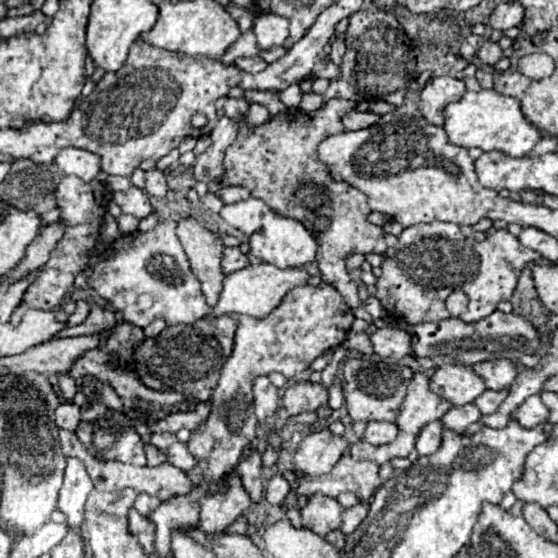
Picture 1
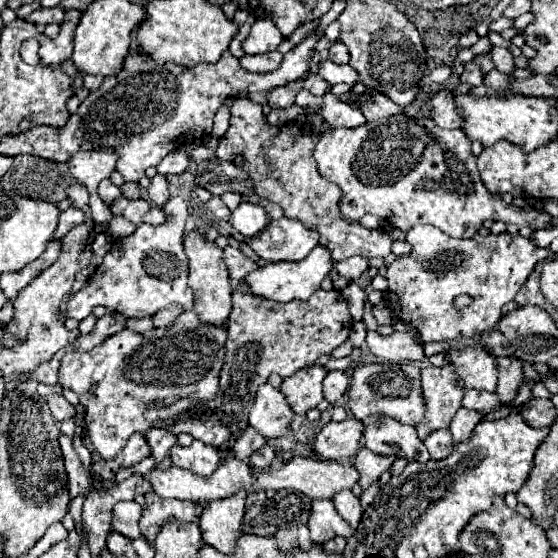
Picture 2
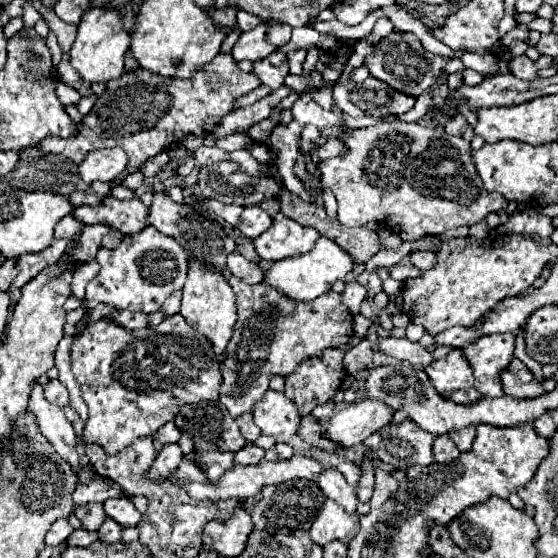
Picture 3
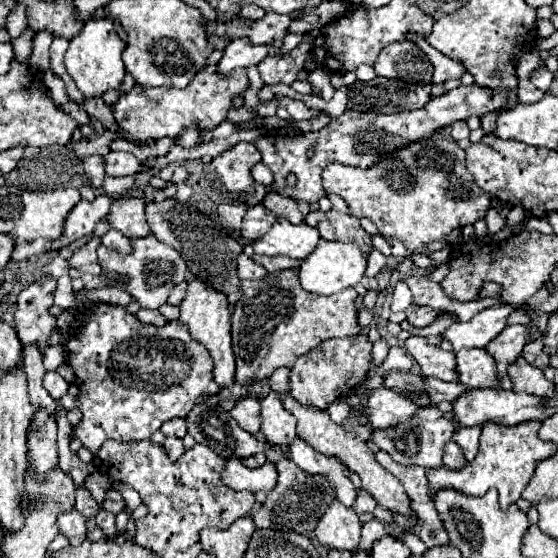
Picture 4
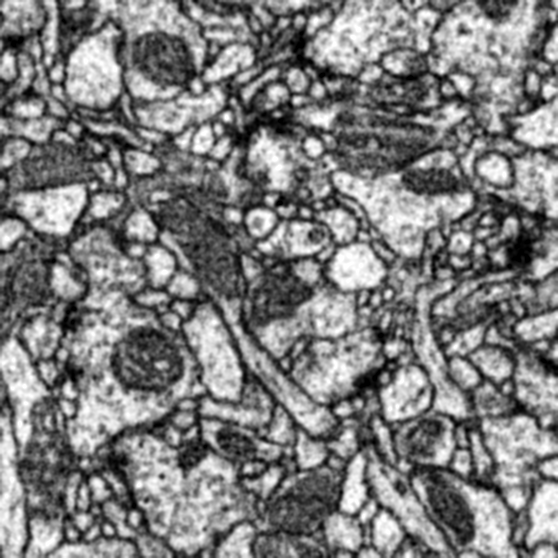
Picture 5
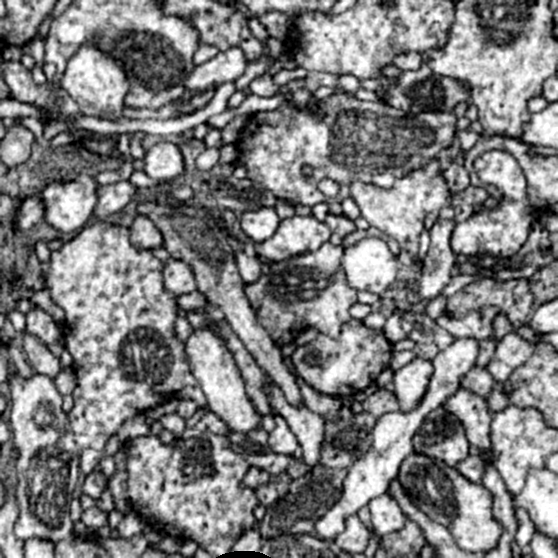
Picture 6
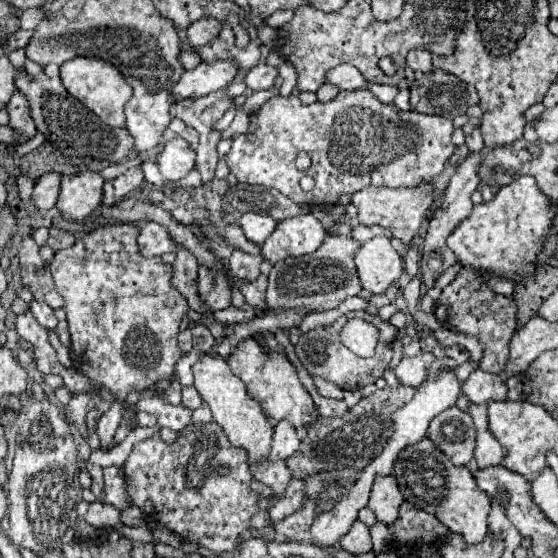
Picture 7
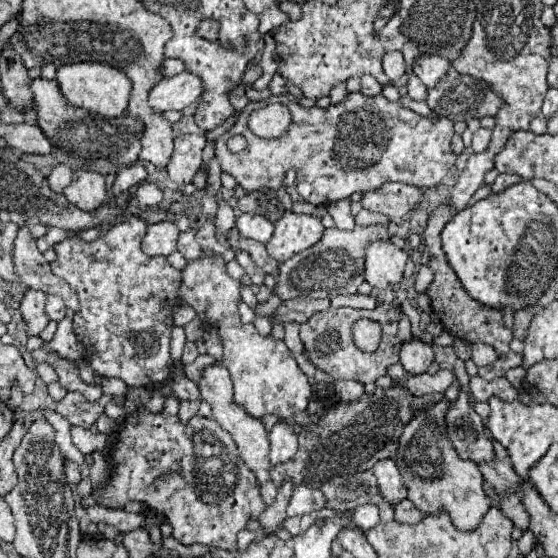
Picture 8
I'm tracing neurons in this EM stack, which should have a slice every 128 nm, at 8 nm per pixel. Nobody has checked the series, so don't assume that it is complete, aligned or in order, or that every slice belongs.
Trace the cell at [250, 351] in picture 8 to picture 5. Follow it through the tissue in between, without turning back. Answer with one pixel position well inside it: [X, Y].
[309, 453]

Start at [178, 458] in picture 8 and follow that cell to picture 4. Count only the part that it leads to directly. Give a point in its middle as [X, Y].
[184, 496]

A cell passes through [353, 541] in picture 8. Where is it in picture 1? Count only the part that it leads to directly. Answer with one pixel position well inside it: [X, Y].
[323, 514]

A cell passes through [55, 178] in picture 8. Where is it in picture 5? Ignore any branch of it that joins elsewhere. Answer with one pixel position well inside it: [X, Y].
[10, 230]

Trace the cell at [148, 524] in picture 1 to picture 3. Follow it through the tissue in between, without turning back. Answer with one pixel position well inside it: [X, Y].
[124, 512]

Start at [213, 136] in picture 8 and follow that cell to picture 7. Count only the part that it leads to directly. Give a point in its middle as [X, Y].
[252, 105]

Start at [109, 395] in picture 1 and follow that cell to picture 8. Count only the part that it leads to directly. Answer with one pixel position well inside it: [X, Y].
[126, 299]

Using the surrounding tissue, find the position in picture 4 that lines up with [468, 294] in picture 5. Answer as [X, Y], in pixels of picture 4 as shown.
[468, 294]

